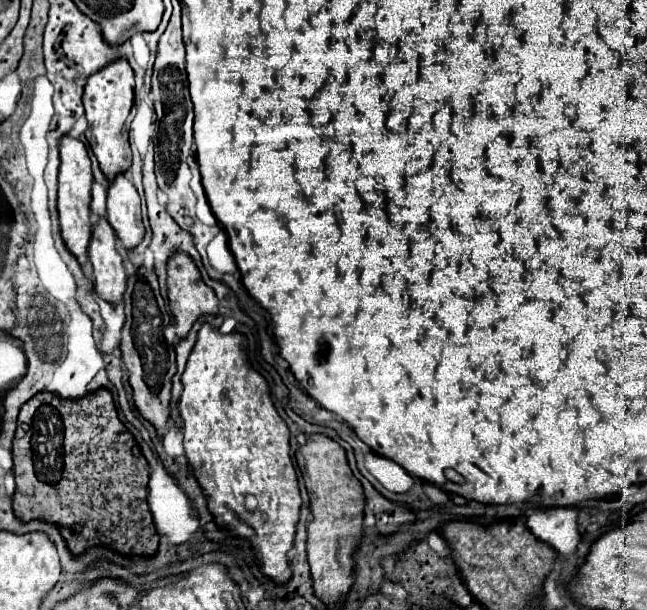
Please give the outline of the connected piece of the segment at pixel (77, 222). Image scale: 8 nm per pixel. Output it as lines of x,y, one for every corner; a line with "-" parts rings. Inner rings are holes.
61,137
59,141
59,153
61,153
61,167
59,167
59,221
61,221
61,235
65,239
65,245
69,251
79,259
81,265
87,261
87,245
91,239
91,219
89,219
89,201
91,201
91,161
85,143
81,143
75,137

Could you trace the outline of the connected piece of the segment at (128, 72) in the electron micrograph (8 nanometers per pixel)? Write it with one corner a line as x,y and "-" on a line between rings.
119,57
111,61
111,65
105,65
105,69
99,69
89,77
83,93
83,105
85,115
89,121
89,127
85,131
85,137
101,165
101,171
111,181
113,175
127,171
131,165
131,147
129,147
129,127
135,117
135,105
133,105
133,87
135,77
129,61
125,57

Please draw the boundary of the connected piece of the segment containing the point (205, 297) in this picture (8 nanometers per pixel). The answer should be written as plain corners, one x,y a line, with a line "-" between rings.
173,253
167,261
167,295
169,295
169,305
171,313
177,323
177,335
185,337
191,325
201,317
201,315
217,315
219,313
219,299
215,291
203,283
201,273
195,265
195,261
187,253

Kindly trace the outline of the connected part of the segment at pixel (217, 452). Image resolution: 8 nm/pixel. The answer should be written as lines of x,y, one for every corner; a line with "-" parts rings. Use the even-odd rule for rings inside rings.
203,323
197,331
197,341
181,375
183,395
179,413
183,417
183,445
187,461
207,495
209,511
215,515
217,526
228,529
233,537
249,539
255,547
261,571
277,583
287,583
291,577
287,553
293,547
301,507
297,471
289,451
289,427
273,405
267,381
247,363
243,341
243,333
233,331
223,335
209,323

